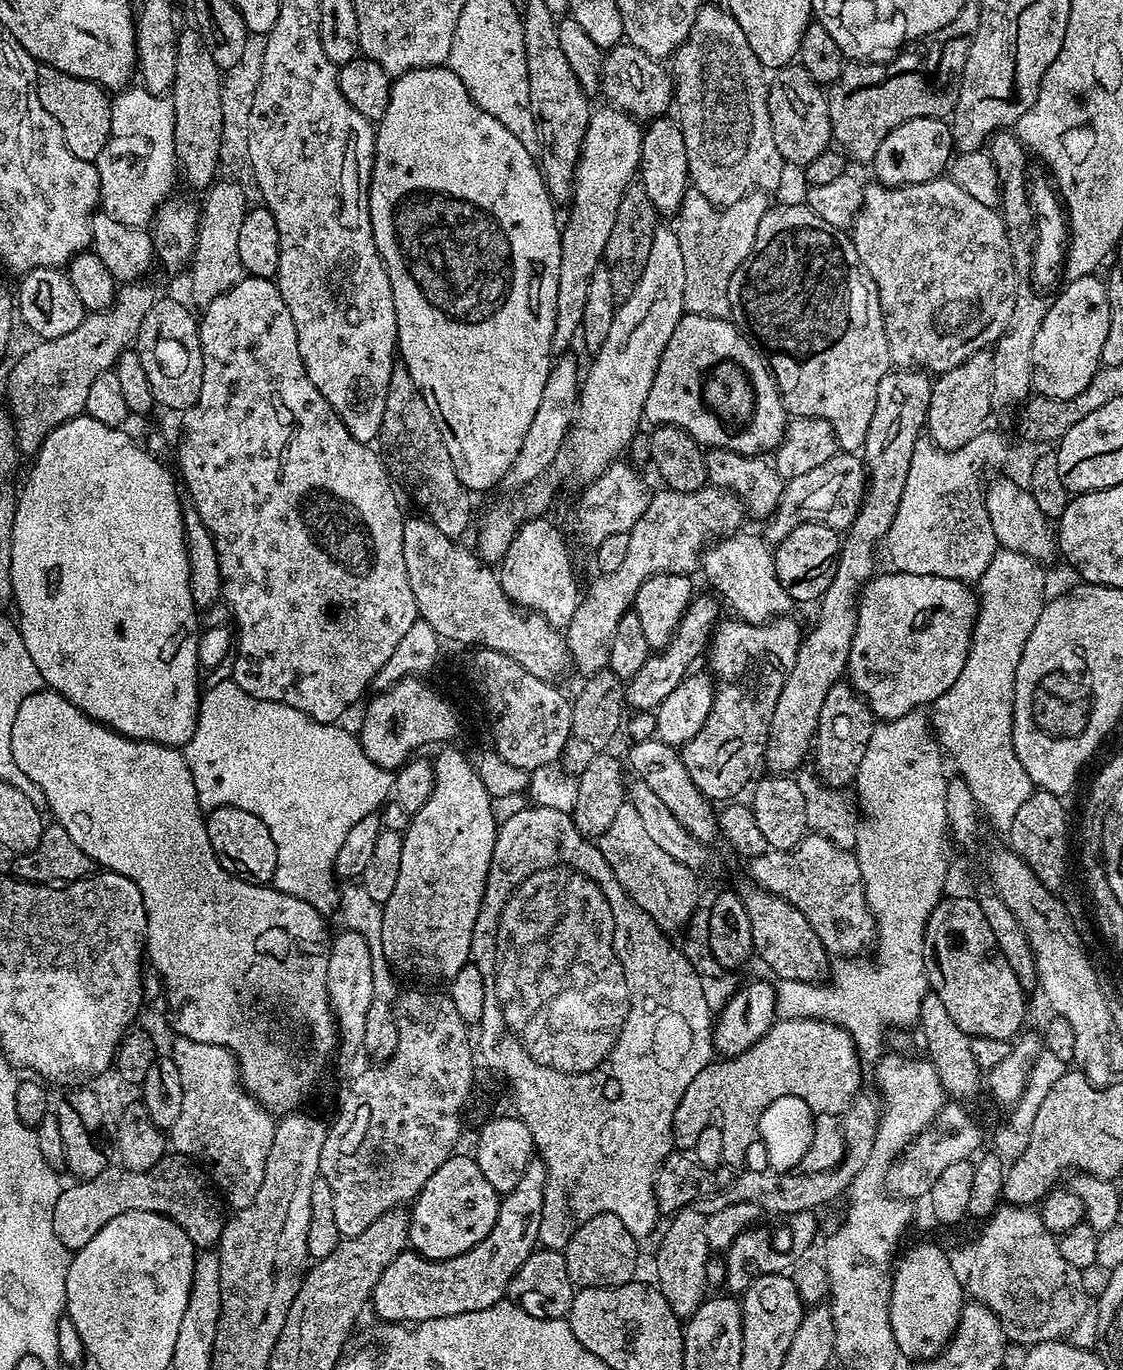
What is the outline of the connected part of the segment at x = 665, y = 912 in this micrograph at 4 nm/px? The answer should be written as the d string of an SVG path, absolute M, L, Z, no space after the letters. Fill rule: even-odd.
M626 802L621 806L614 822L610 822L610 830L598 838L598 847L610 870L614 870L614 878L618 878L621 886L628 891L630 899L650 914L661 932L671 934L687 925L701 903L700 888L696 885L697 873L666 854L666 850L662 850L662 846L646 834L642 818L638 818L638 810L634 810L632 804Z

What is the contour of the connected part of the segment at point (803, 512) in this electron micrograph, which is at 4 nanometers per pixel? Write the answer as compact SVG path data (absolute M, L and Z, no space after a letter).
M839 451L809 473L796 475L785 483L775 514L763 523L762 538L770 546L780 544L798 525L818 523L844 532L860 512L867 491L867 465L861 455Z

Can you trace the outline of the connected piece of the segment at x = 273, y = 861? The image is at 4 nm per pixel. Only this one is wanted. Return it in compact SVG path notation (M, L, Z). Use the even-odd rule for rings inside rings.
M222 806L207 813L204 825L206 834L210 834L210 846L214 846L214 854L227 872L262 885L272 881L278 866L278 850L274 838L270 838L266 822L262 822L258 814L234 806Z

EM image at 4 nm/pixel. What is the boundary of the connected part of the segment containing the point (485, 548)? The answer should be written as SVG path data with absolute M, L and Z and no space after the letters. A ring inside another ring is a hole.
M658 226L654 230L654 242L650 242L650 258L642 272L642 278L634 286L629 296L623 297L617 307L614 318L610 322L610 334L606 334L606 342L595 349L592 365L587 365L580 386L580 404L576 408L576 421L572 424L564 445L558 450L554 462L530 483L515 493L513 500L500 500L484 516L480 524L480 533L476 536L475 551L485 565L499 565L500 559L510 550L510 542L514 542L516 532L525 520L540 518L552 504L560 484L572 480L576 476L577 485L583 486L601 476L608 467L617 463L620 451L636 436L636 427L645 419L644 407L650 394L650 386L654 386L654 374L658 374L658 362L666 350L666 342L670 342L670 334L678 326L678 322L686 315L684 311L684 291L686 290L686 266L682 262L682 246L676 237L675 227Z

